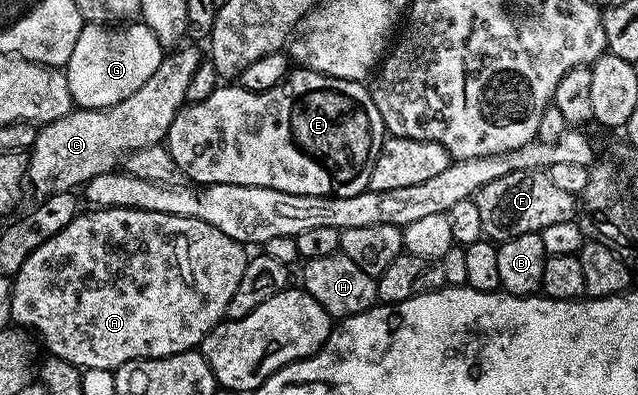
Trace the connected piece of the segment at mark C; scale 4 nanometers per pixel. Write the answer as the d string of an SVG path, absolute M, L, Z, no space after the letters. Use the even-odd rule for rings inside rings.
M179 46L168 51L163 57L161 66L157 66L157 70L153 70L149 82L145 82L145 86L141 86L141 90L129 94L129 98L108 108L79 108L53 122L42 125L35 144L30 148L27 156L26 183L30 187L32 184L39 191L40 197L49 196L53 192L70 192L86 184L89 178L93 178L97 174L105 174L118 169L121 161L131 153L166 141L167 131L173 118L188 103L189 82L192 81L193 74L201 63L198 50L187 47Z

